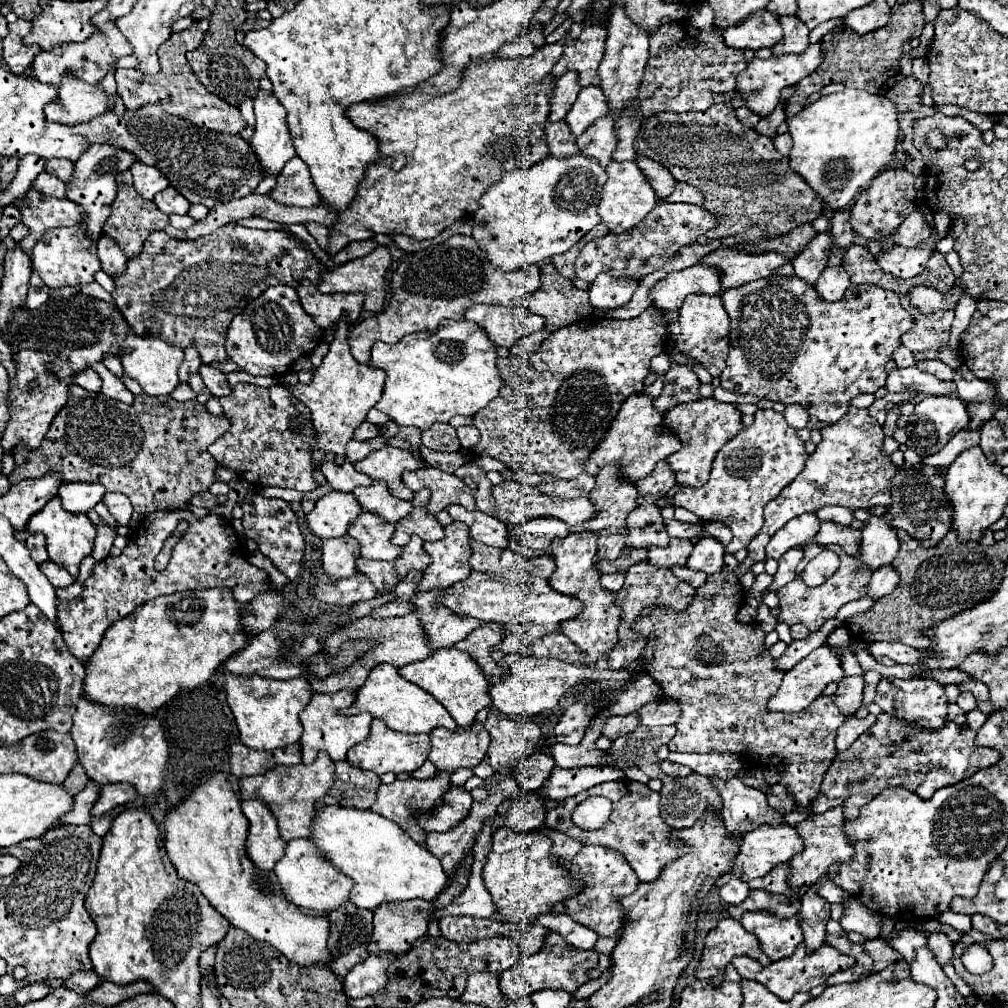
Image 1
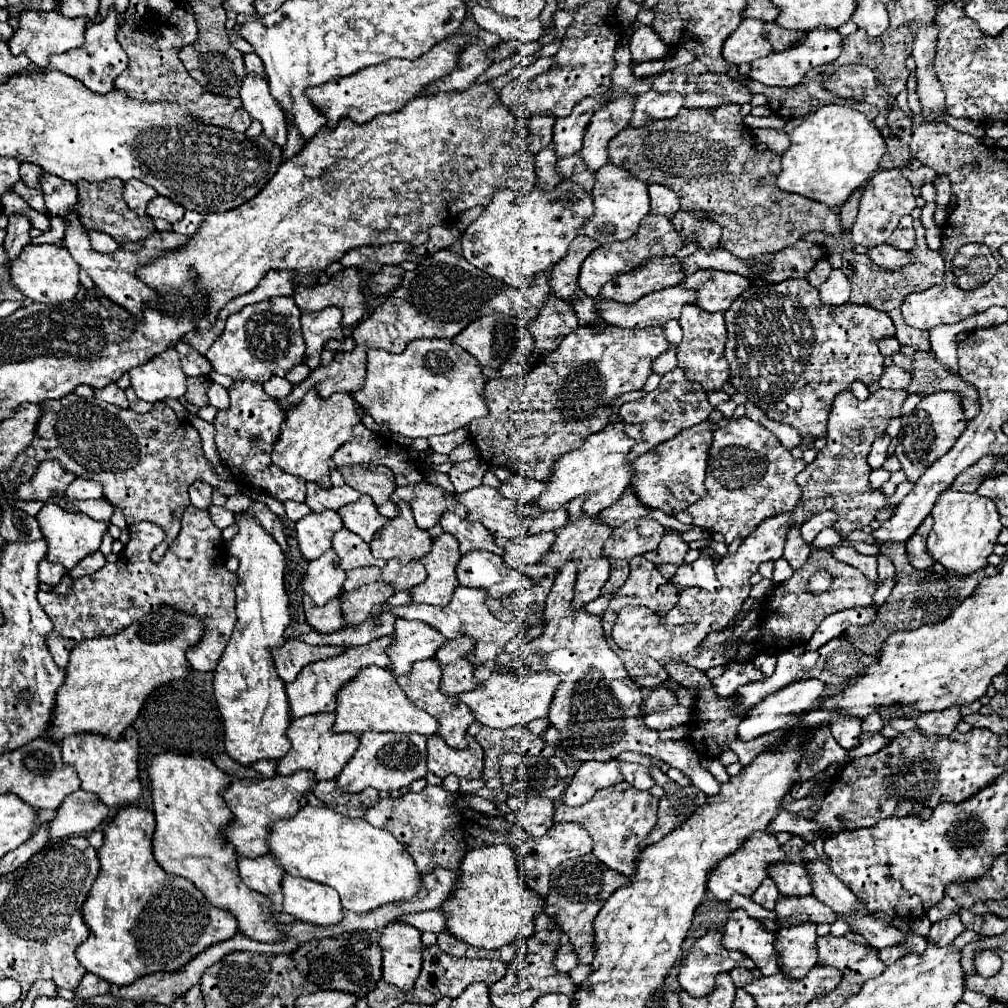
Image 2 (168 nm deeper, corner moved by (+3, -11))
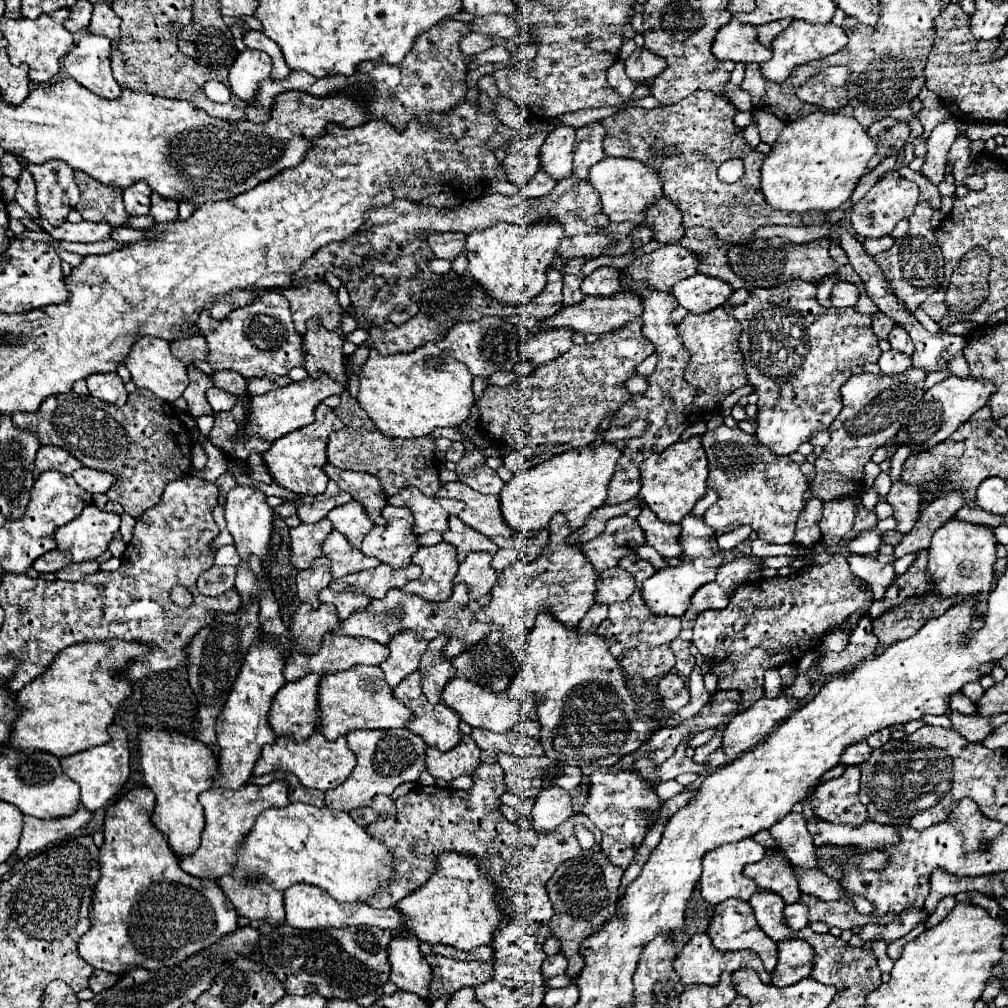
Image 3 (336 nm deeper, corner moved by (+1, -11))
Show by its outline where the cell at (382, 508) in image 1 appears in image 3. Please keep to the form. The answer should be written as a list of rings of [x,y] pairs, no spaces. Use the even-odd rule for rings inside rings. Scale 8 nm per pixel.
[[[350,501],[338,509],[332,509],[328,517],[334,529],[340,531],[350,541],[350,545],[354,545],[356,549],[360,549],[362,539],[374,527],[374,523],[366,517],[366,509],[362,509],[358,501]]]

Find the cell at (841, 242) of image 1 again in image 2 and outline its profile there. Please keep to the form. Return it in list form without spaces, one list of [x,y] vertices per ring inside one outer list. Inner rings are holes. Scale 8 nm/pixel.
[[[862,187],[858,189],[858,193],[854,193],[854,197],[848,197],[846,205],[840,209],[840,221],[842,221],[842,227],[844,231],[848,231],[854,221],[856,221],[856,213],[858,213],[858,201],[860,201],[860,195],[862,195]]]

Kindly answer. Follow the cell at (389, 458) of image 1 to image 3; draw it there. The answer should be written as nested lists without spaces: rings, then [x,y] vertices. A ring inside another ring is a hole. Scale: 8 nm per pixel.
[[[326,463],[324,469],[326,469],[326,475],[332,481],[336,481],[342,491],[350,493],[356,501],[360,501],[366,507],[368,517],[376,525],[386,525],[386,519],[382,517],[382,509],[388,505],[388,499],[386,499],[386,493],[382,493],[380,481],[374,475],[332,469],[330,463]]]

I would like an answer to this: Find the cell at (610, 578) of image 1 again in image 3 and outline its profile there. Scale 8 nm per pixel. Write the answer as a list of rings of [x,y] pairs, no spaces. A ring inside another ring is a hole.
[[[596,603],[594,607],[590,607],[586,617],[580,621],[578,629],[582,629],[582,631],[596,631],[606,617],[608,617],[608,605],[598,605]]]

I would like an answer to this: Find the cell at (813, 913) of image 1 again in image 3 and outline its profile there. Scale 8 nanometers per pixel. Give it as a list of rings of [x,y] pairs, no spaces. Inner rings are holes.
[[[786,939],[778,943],[778,965],[772,973],[776,987],[788,987],[810,975],[814,949],[804,939]]]

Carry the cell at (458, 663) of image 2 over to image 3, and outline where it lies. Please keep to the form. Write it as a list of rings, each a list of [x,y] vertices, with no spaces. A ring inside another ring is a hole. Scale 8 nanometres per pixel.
[[[446,635],[436,637],[434,641],[430,641],[428,651],[422,655],[422,661],[420,661],[420,671],[424,673],[422,691],[430,703],[438,703],[446,683],[456,677],[456,669],[452,661],[442,657],[442,651],[446,645],[448,645]]]

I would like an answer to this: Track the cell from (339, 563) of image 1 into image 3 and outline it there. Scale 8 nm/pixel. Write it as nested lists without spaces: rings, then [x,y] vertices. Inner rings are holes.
[[[318,557],[312,567],[308,567],[306,571],[300,571],[296,577],[296,587],[298,587],[298,597],[300,601],[308,603],[312,607],[318,607],[318,593],[322,589],[326,589],[330,585],[332,577],[330,577],[330,561],[326,561],[326,557]]]

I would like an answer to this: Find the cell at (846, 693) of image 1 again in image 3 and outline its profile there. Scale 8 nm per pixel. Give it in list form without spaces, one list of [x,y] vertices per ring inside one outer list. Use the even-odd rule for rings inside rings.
[[[860,741],[858,745],[850,745],[850,747],[844,749],[842,763],[844,765],[860,765],[860,763],[864,763],[870,757],[870,753],[872,753],[872,749],[868,747],[868,743]]]

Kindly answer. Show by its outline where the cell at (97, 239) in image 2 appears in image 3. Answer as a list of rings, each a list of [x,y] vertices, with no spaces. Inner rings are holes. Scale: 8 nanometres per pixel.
[[[42,221],[44,231],[50,233],[54,239],[60,241],[78,241],[78,243],[94,243],[94,241],[108,241],[110,239],[110,225],[108,223],[90,223],[90,221],[80,221],[80,223],[62,223],[58,227],[46,225]]]

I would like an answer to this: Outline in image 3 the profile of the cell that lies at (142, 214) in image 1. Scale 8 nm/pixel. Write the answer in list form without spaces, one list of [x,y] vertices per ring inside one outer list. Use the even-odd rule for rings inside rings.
[[[74,173],[82,191],[76,209],[86,221],[106,221],[112,229],[128,225],[130,215],[124,209],[120,187],[106,187],[86,173]]]

